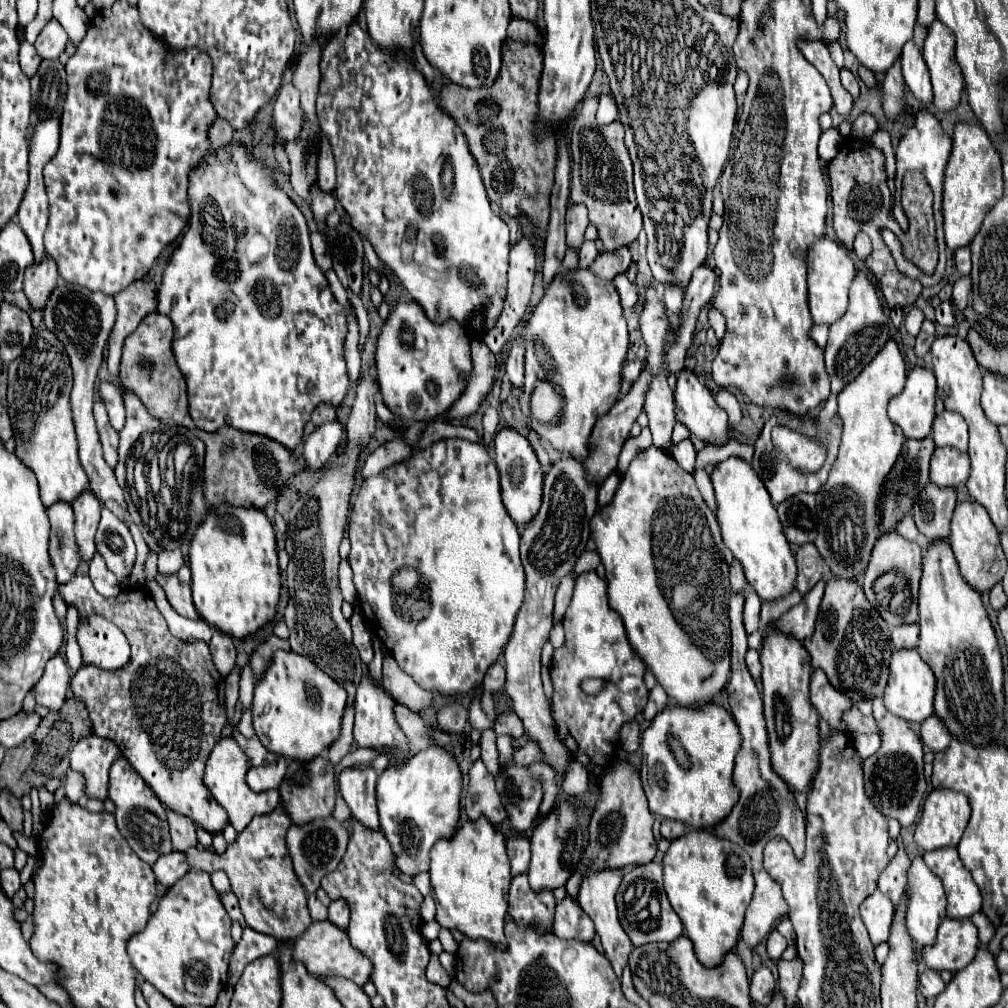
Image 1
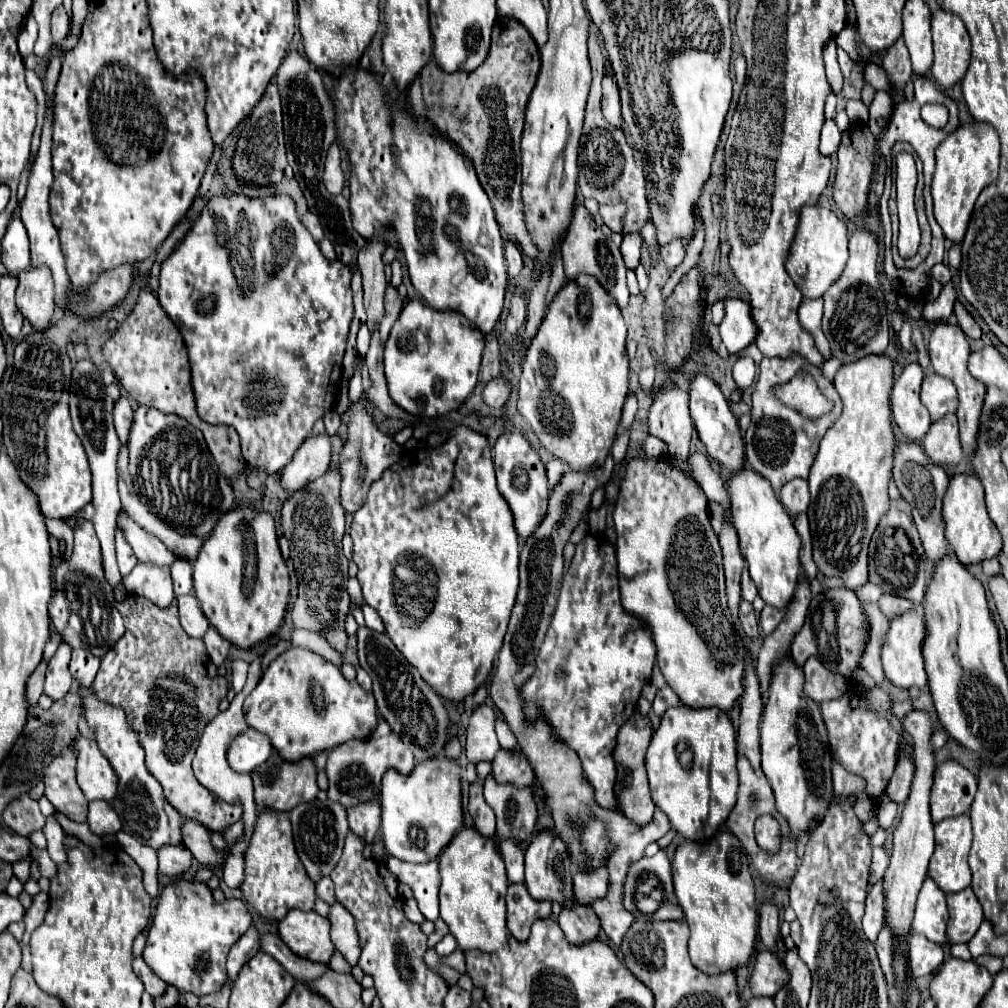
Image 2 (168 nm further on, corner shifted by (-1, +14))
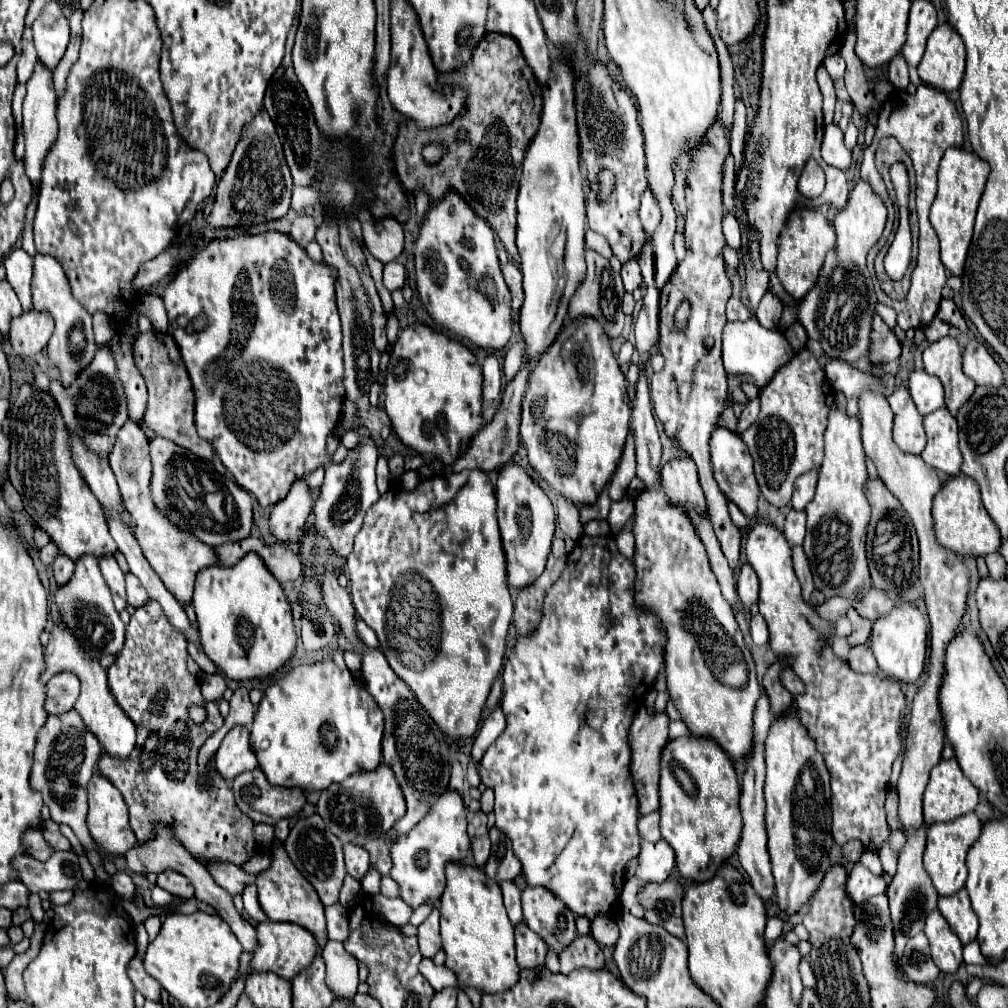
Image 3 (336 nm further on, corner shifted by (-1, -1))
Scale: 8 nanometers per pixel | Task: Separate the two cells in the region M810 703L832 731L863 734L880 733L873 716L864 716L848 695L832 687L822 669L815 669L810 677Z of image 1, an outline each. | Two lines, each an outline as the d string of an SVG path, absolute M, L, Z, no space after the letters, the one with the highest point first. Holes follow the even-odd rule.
M815 669L810 677L810 703L813 704L820 718L830 725L832 731L845 732L842 715L852 702L848 695L840 693L832 687L829 678L822 669Z
M855 704L849 707L842 715L842 723L847 733L859 732L863 734L880 733L873 716L864 716Z

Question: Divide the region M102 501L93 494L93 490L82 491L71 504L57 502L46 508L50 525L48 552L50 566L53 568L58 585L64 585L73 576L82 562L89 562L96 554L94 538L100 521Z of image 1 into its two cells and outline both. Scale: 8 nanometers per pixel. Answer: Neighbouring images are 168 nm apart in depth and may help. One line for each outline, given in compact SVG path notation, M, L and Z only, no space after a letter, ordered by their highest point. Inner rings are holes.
M93 490L82 491L81 494L71 502L74 511L74 532L77 544L80 549L82 562L89 562L93 555L96 554L94 538L100 521L102 511L102 501L93 494Z
M57 502L46 508L50 525L48 552L58 585L64 585L82 564L74 532L74 511L70 503Z

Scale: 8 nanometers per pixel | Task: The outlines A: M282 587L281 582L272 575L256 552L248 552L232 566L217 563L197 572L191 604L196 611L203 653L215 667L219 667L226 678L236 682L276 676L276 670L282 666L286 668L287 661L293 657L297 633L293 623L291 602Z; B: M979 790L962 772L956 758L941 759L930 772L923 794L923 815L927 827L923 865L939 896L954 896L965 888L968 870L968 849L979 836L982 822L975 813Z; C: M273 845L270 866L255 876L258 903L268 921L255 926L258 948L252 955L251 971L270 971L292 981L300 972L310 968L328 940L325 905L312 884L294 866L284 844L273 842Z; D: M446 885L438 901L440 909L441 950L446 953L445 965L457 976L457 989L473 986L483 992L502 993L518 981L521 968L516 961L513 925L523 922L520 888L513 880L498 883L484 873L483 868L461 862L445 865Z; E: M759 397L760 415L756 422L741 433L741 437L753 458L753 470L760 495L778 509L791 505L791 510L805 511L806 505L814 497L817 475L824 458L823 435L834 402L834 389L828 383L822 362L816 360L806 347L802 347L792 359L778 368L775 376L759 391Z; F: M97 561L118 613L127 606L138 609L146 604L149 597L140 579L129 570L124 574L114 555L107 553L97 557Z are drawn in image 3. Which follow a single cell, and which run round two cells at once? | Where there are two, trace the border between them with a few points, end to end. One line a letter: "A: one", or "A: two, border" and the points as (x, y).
A: one
B: two, border (974, 812), (966, 812), (950, 821), (932, 823), (927, 827)
C: two, border (268, 921), (290, 921), (297, 923), (305, 927), (314, 936), (320, 947)
D: two, border (500, 883), (499, 887), (503, 905), (509, 922), (512, 925)
E: two, border (818, 471), (811, 470), (796, 480), (793, 484), (790, 504)
F: two, border (125, 574), (125, 599), (128, 605)

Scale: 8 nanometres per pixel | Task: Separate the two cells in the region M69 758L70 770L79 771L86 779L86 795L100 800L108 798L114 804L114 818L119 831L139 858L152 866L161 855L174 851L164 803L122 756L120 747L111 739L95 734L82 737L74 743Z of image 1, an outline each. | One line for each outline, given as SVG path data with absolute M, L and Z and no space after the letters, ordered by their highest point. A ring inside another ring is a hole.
M91 734L74 743L69 754L70 770L79 771L86 779L86 795L104 800L108 798L110 767L122 758L120 747L111 739Z
M124 757L117 759L110 767L108 799L114 804L114 818L117 820L119 831L139 858L152 866L161 855L174 851L164 803Z

